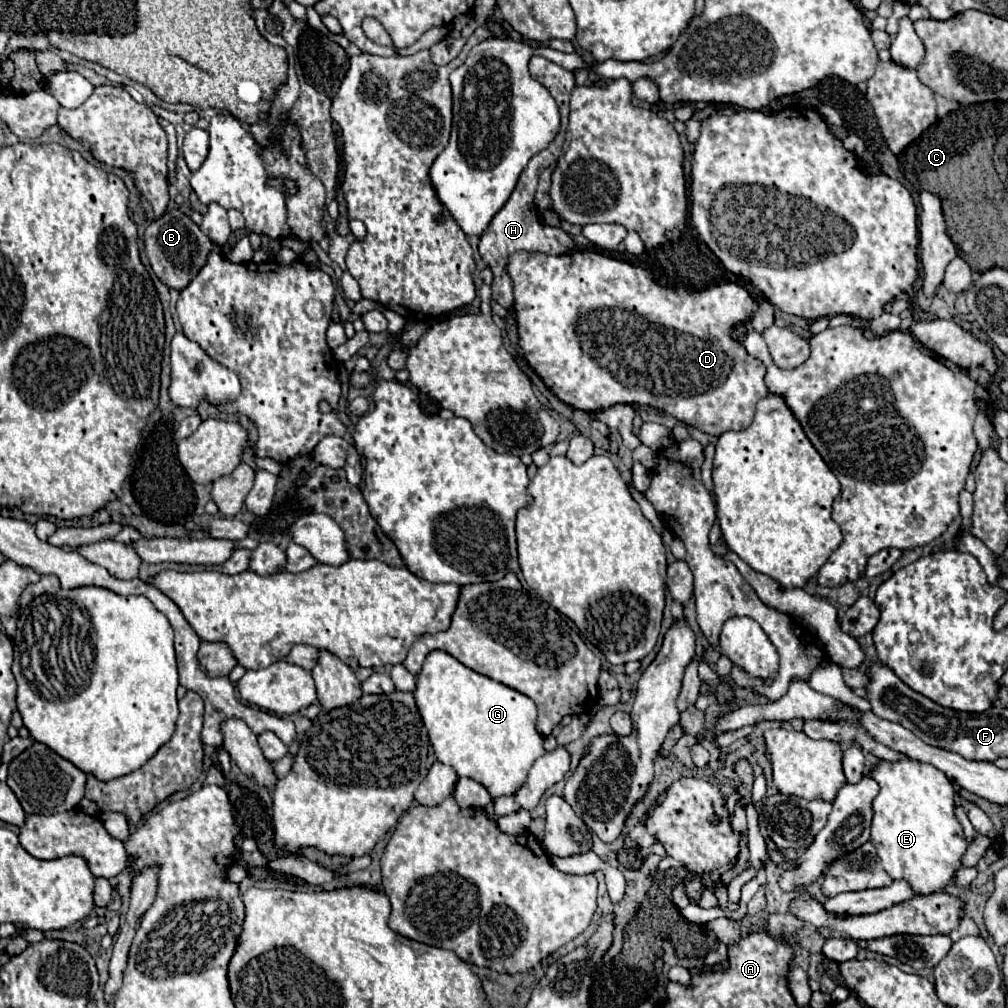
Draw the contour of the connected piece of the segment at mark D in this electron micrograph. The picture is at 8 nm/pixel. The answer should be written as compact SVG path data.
M584 249L584 251L574 251L568 255L544 255L544 253L514 253L508 261L508 273L514 281L514 311L516 311L516 321L518 321L518 335L520 335L520 347L524 349L524 357L528 361L528 365L542 377L542 381L546 383L546 387L550 387L550 391L564 401L566 405L574 407L574 409L582 409L582 411L596 411L596 409L606 409L612 407L616 403L628 403L628 405L650 405L656 407L672 417L676 417L678 421L692 425L708 435L720 437L724 431L742 431L746 429L752 419L754 419L754 409L756 403L768 395L768 389L764 387L764 365L758 359L752 359L746 351L744 345L734 341L730 337L730 329L742 321L748 321L754 311L758 309L758 303L750 297L750 293L730 281L722 281L718 279L716 283L712 283L706 289L690 289L684 285L676 285L674 289L664 287L660 283L654 281L652 273L644 267L636 267L630 265L622 259L614 259L610 255L604 255L600 251L594 249Z

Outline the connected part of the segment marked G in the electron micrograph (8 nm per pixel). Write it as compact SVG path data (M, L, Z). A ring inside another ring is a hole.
M432 651L426 657L414 697L438 761L450 765L458 777L470 777L484 785L492 799L520 789L534 761L546 753L544 739L536 731L536 703L528 695L468 669L444 651Z

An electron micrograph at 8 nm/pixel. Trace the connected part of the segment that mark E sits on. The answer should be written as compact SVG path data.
M904 759L898 763L882 761L870 773L880 783L880 793L874 799L874 819L872 819L872 843L882 859L884 871L892 879L904 879L916 895L930 895L952 883L954 873L962 867L962 855L968 849L964 831L954 813L954 787L950 779L932 765Z

